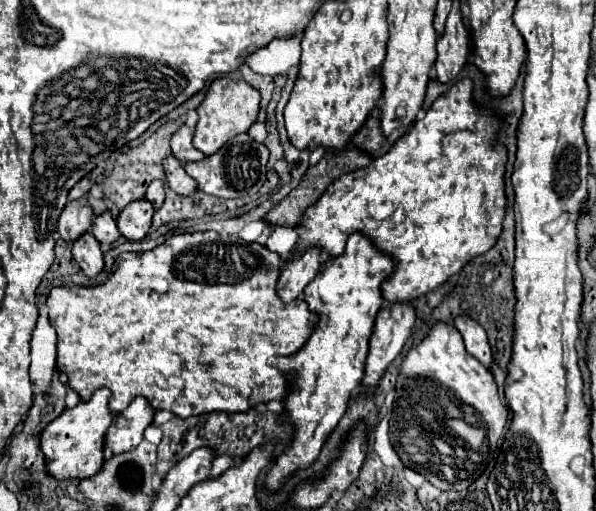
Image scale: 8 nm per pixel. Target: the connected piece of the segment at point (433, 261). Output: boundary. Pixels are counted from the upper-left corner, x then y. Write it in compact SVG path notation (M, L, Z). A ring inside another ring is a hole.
M468 78L458 80L446 94L434 100L426 116L414 122L414 126L384 156L352 174L336 178L336 182L328 186L320 202L302 214L302 220L296 226L298 242L292 248L290 258L292 254L304 254L314 246L330 256L340 256L344 252L346 238L360 232L368 236L380 252L394 260L394 272L388 276L388 282L382 284L382 298L388 304L414 302L418 296L442 286L474 256L490 250L500 236L500 224L506 214L506 148L496 142L498 126L498 118L488 112L480 112L472 102L472 82Z

